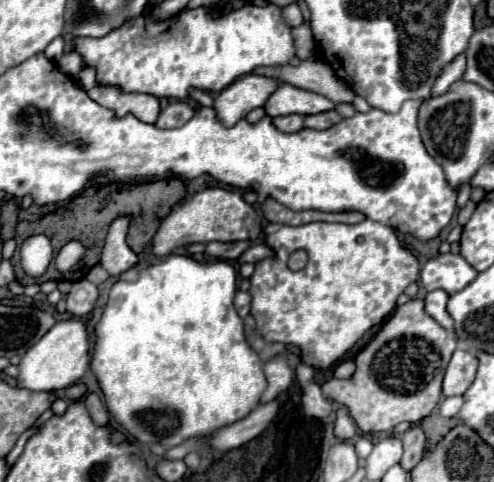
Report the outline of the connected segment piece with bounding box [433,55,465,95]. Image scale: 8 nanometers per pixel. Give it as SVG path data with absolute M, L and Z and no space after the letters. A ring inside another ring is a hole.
M459 55L453 63L449 63L443 73L437 77L435 81L435 87L433 87L433 95L441 95L447 91L447 87L453 83L453 81L459 81L461 75L465 71L465 55Z

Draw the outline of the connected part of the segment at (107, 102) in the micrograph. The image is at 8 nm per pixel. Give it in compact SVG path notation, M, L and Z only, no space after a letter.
M93 87L87 95L101 107L109 107L117 117L127 113L135 115L143 123L155 123L159 115L159 99L141 93L123 93L119 87Z

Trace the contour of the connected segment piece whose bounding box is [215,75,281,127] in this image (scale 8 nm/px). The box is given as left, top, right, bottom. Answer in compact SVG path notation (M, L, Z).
M243 75L237 81L233 81L227 89L223 89L217 99L215 99L215 109L217 109L217 117L223 125L231 127L235 125L239 119L243 119L251 109L263 107L267 97L279 87L281 83L277 83L277 79L269 79L267 75Z

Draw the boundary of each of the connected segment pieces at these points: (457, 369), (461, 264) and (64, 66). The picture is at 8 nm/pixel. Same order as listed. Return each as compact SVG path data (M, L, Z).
M457 349L443 379L443 395L463 395L469 389L469 383L473 383L473 375L477 375L477 355Z
M437 255L429 259L421 271L421 281L427 291L443 289L449 295L461 291L477 277L477 271L461 255Z
M69 51L57 61L57 67L61 67L61 71L65 71L65 75L75 75L83 69L83 61L75 51Z

